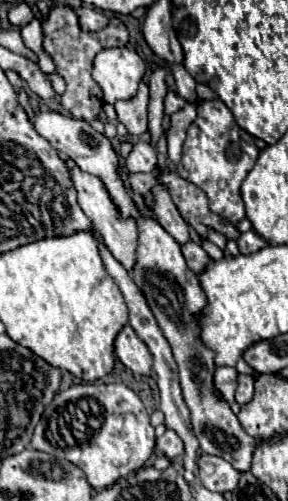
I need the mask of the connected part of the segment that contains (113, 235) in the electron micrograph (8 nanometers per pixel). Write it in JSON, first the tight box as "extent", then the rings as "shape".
{"extent":[67,160,139,272],"shape":[[[67,160],[67,166],[71,168],[71,174],[73,174],[73,184],[77,188],[77,194],[79,194],[79,204],[83,208],[83,212],[93,220],[93,226],[99,230],[99,234],[103,236],[107,248],[111,250],[111,254],[131,272],[135,268],[135,262],[137,262],[137,238],[139,238],[139,230],[137,230],[137,222],[135,218],[123,218],[121,216],[121,210],[119,206],[113,202],[111,194],[107,192],[103,180],[99,176],[93,176],[93,174],[87,174],[87,172],[81,172],[73,160]]]}

